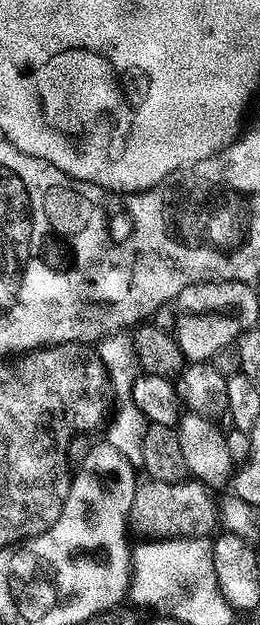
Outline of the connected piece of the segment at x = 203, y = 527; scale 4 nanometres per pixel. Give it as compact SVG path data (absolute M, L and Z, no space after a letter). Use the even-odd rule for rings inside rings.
M185 479L178 483L158 483L145 480L137 488L136 501L132 504L130 525L133 530L144 533L148 539L167 539L170 537L186 537L189 539L207 538L212 525L218 521L218 505L207 485L195 479Z

